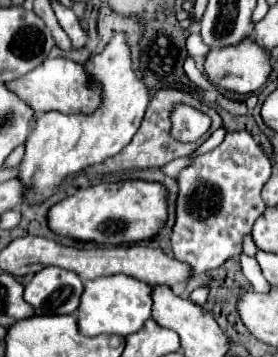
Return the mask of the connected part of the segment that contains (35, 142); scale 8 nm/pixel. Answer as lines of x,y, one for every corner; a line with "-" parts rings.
116,33
102,53
90,57
86,63
86,73
90,77
96,77
96,83
102,91
102,103
90,115
64,115
56,111
38,113
36,127
26,141
26,155
20,161
18,175
30,187
26,201
42,203
58,189
66,175
82,171
122,151
122,147
130,143
146,115
150,91
134,73
126,33

